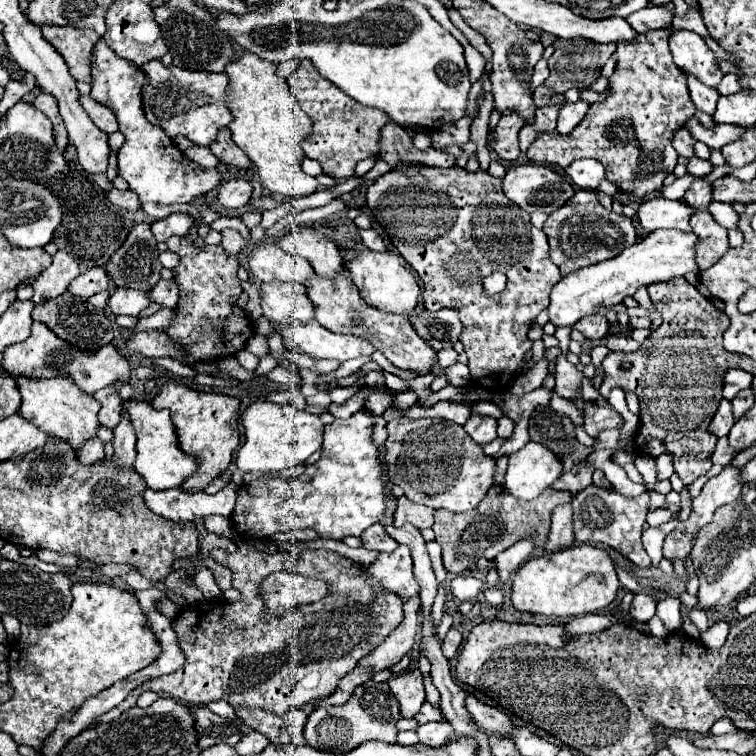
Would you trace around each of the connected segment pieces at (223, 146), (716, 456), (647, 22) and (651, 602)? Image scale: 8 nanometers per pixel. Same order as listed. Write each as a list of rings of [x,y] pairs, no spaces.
[[[228,128],[218,130],[216,140],[210,144],[210,150],[224,164],[232,164],[232,166],[238,166],[238,168],[248,168],[250,166],[250,158],[234,144]]]
[[[718,438],[716,450],[712,454],[712,462],[714,464],[728,464],[734,456],[736,456],[736,450],[728,444],[728,438]]]
[[[650,6],[650,8],[642,8],[630,16],[626,16],[626,22],[638,32],[650,32],[650,30],[658,30],[664,28],[666,24],[670,24],[672,16],[666,16],[666,12],[662,12],[662,6]]]
[[[634,594],[634,600],[632,600],[632,608],[630,608],[630,616],[632,620],[644,624],[648,622],[654,614],[656,614],[656,600],[652,596],[646,596],[646,594]]]

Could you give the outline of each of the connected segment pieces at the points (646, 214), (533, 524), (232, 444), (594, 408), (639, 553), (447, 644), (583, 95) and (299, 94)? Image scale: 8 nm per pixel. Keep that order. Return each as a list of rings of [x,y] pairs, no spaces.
[[[654,198],[646,200],[638,208],[638,218],[642,228],[648,232],[660,230],[660,228],[674,228],[682,232],[690,232],[690,216],[694,214],[694,208],[680,200],[666,200],[666,198]]]
[[[492,486],[480,506],[474,512],[464,512],[464,514],[454,514],[450,510],[436,510],[434,512],[434,532],[436,532],[436,542],[442,544],[442,558],[444,558],[444,568],[450,574],[462,574],[470,570],[472,560],[478,558],[496,558],[502,550],[510,548],[518,540],[526,538],[528,534],[534,536],[536,546],[542,546],[546,542],[546,536],[550,532],[550,516],[554,506],[560,506],[564,502],[570,502],[572,494],[568,492],[556,492],[556,490],[546,490],[538,500],[518,500],[506,492],[502,486]]]
[[[170,382],[164,384],[162,390],[154,396],[152,406],[156,410],[166,408],[172,412],[172,422],[176,428],[180,450],[198,462],[198,470],[190,478],[186,478],[180,488],[186,492],[202,492],[214,478],[224,474],[232,462],[232,452],[240,442],[238,436],[240,402],[232,396],[194,392],[182,384]]]
[[[582,378],[582,398],[584,398],[584,428],[588,436],[596,438],[602,430],[620,428],[622,416],[600,396],[590,378]]]
[[[598,486],[584,488],[578,492],[572,500],[574,506],[574,534],[576,542],[582,544],[606,544],[614,550],[618,550],[624,558],[628,558],[634,566],[638,568],[650,568],[652,562],[642,546],[640,534],[642,534],[642,524],[646,522],[646,514],[650,510],[650,496],[648,492],[640,494],[638,498],[628,498],[618,492],[610,492]]]
[[[450,628],[448,634],[446,634],[446,638],[444,638],[444,642],[442,642],[444,656],[446,656],[448,660],[452,660],[452,658],[456,656],[460,644],[462,644],[462,634],[460,634],[456,628]]]
[[[582,90],[582,92],[580,92],[580,100],[588,102],[588,104],[592,106],[592,104],[596,104],[596,102],[604,102],[604,100],[608,98],[608,94],[610,94],[610,90],[604,90],[604,92],[596,92],[596,90]]]
[[[310,60],[300,62],[300,66],[288,78],[288,84],[300,108],[312,120],[312,132],[304,138],[302,150],[308,158],[320,162],[324,174],[336,180],[352,178],[360,160],[372,158],[380,152],[380,132],[390,122],[390,116],[386,112],[350,100],[350,96],[346,96],[340,88],[334,88],[334,84],[322,80]]]

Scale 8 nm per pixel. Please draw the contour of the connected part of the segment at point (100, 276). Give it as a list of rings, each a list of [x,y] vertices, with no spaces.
[[[92,268],[92,270],[80,274],[78,278],[74,278],[74,282],[68,286],[66,292],[76,298],[88,300],[90,296],[94,296],[102,290],[108,290],[108,288],[110,288],[110,278],[106,276],[106,270]]]

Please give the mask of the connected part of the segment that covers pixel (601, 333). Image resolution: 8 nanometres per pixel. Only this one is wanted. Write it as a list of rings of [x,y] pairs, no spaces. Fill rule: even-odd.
[[[594,314],[594,316],[586,316],[582,320],[578,320],[574,324],[576,330],[580,330],[588,340],[604,340],[608,334],[608,320]]]

